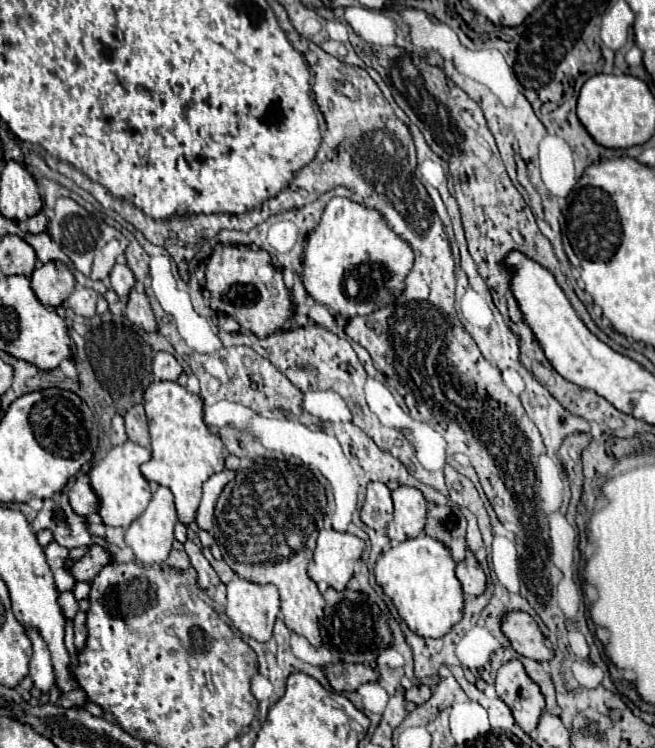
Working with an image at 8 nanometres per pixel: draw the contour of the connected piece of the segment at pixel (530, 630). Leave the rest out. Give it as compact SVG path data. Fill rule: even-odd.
M508 611L500 619L500 627L516 653L534 661L548 661L552 657L552 649L528 613Z

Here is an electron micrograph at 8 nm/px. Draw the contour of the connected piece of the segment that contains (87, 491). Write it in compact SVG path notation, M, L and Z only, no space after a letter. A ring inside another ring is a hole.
M78 477L78 481L70 489L70 505L80 517L88 517L90 513L98 511L98 499L94 497L94 491L84 477Z

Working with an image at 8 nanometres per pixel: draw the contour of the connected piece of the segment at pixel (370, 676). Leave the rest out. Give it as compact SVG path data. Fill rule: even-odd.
M328 663L322 667L322 671L328 683L332 685L332 689L338 693L356 691L362 683L378 679L372 667L364 667L356 663Z

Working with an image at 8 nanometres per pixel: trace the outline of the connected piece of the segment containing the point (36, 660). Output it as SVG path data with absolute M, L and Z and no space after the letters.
M30 629L28 637L34 649L34 655L30 661L30 677L34 681L34 687L40 693L48 693L54 687L54 669L50 661L50 651L46 649L46 643L42 641L42 637L38 637L36 629Z

